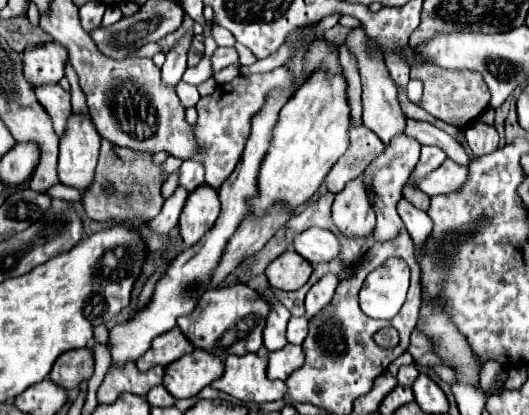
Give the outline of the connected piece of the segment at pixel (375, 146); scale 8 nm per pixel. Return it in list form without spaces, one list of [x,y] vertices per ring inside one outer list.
[[[351,126],[347,152],[335,162],[335,166],[325,176],[327,190],[333,194],[341,192],[343,186],[349,180],[361,176],[365,172],[365,168],[369,166],[369,162],[375,160],[383,150],[385,150],[385,146],[373,132],[369,132],[369,128]]]

